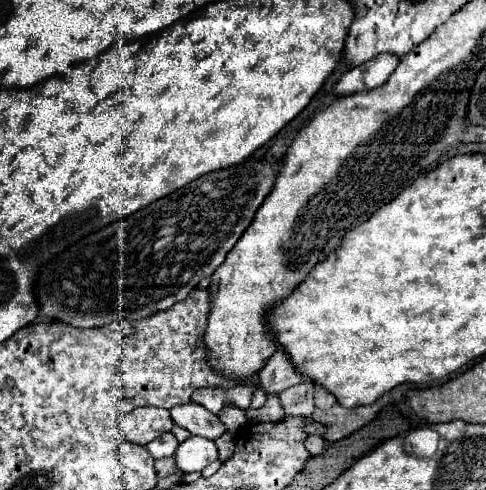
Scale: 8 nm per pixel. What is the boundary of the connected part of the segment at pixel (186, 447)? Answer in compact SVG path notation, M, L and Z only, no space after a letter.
M191 436L183 444L179 444L175 452L175 462L181 472L195 472L195 470L201 472L213 460L217 460L217 448L213 440L207 438Z

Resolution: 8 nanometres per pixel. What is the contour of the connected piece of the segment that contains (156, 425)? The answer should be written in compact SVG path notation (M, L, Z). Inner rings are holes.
M147 406L147 408L135 408L133 412L125 414L119 422L119 428L125 440L145 446L157 436L169 432L173 428L173 420L169 416L169 410Z

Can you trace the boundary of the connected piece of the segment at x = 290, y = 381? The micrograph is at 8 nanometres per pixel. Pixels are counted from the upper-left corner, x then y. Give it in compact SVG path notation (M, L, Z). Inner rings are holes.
M277 348L277 352L259 370L259 382L267 394L279 394L289 386L301 384L303 380L305 378L301 376L301 372L295 370L289 354L283 348Z

